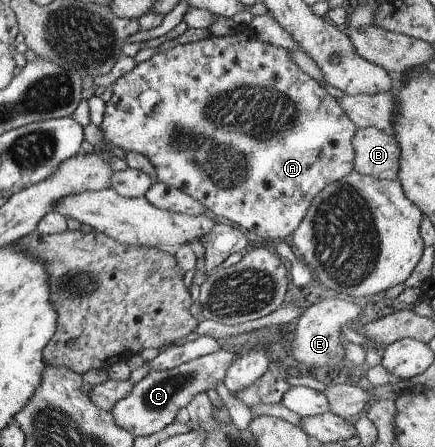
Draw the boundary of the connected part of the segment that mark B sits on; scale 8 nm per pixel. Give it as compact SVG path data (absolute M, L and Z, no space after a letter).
M376 127L359 128L352 139L354 169L381 180L397 180L400 145L392 132Z

